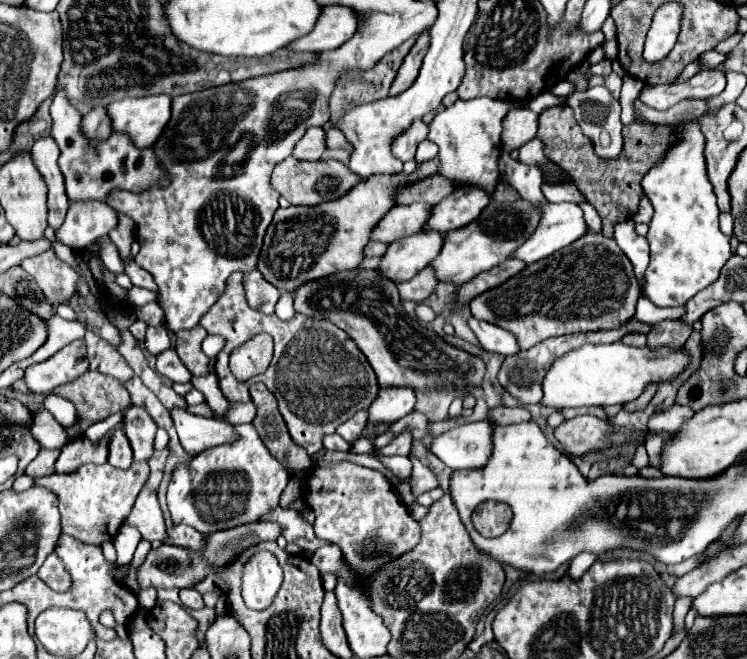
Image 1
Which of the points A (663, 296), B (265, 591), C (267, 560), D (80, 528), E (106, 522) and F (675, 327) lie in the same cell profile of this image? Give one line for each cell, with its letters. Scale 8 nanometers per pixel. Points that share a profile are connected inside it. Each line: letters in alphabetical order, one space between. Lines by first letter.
A
B C
D E
F

